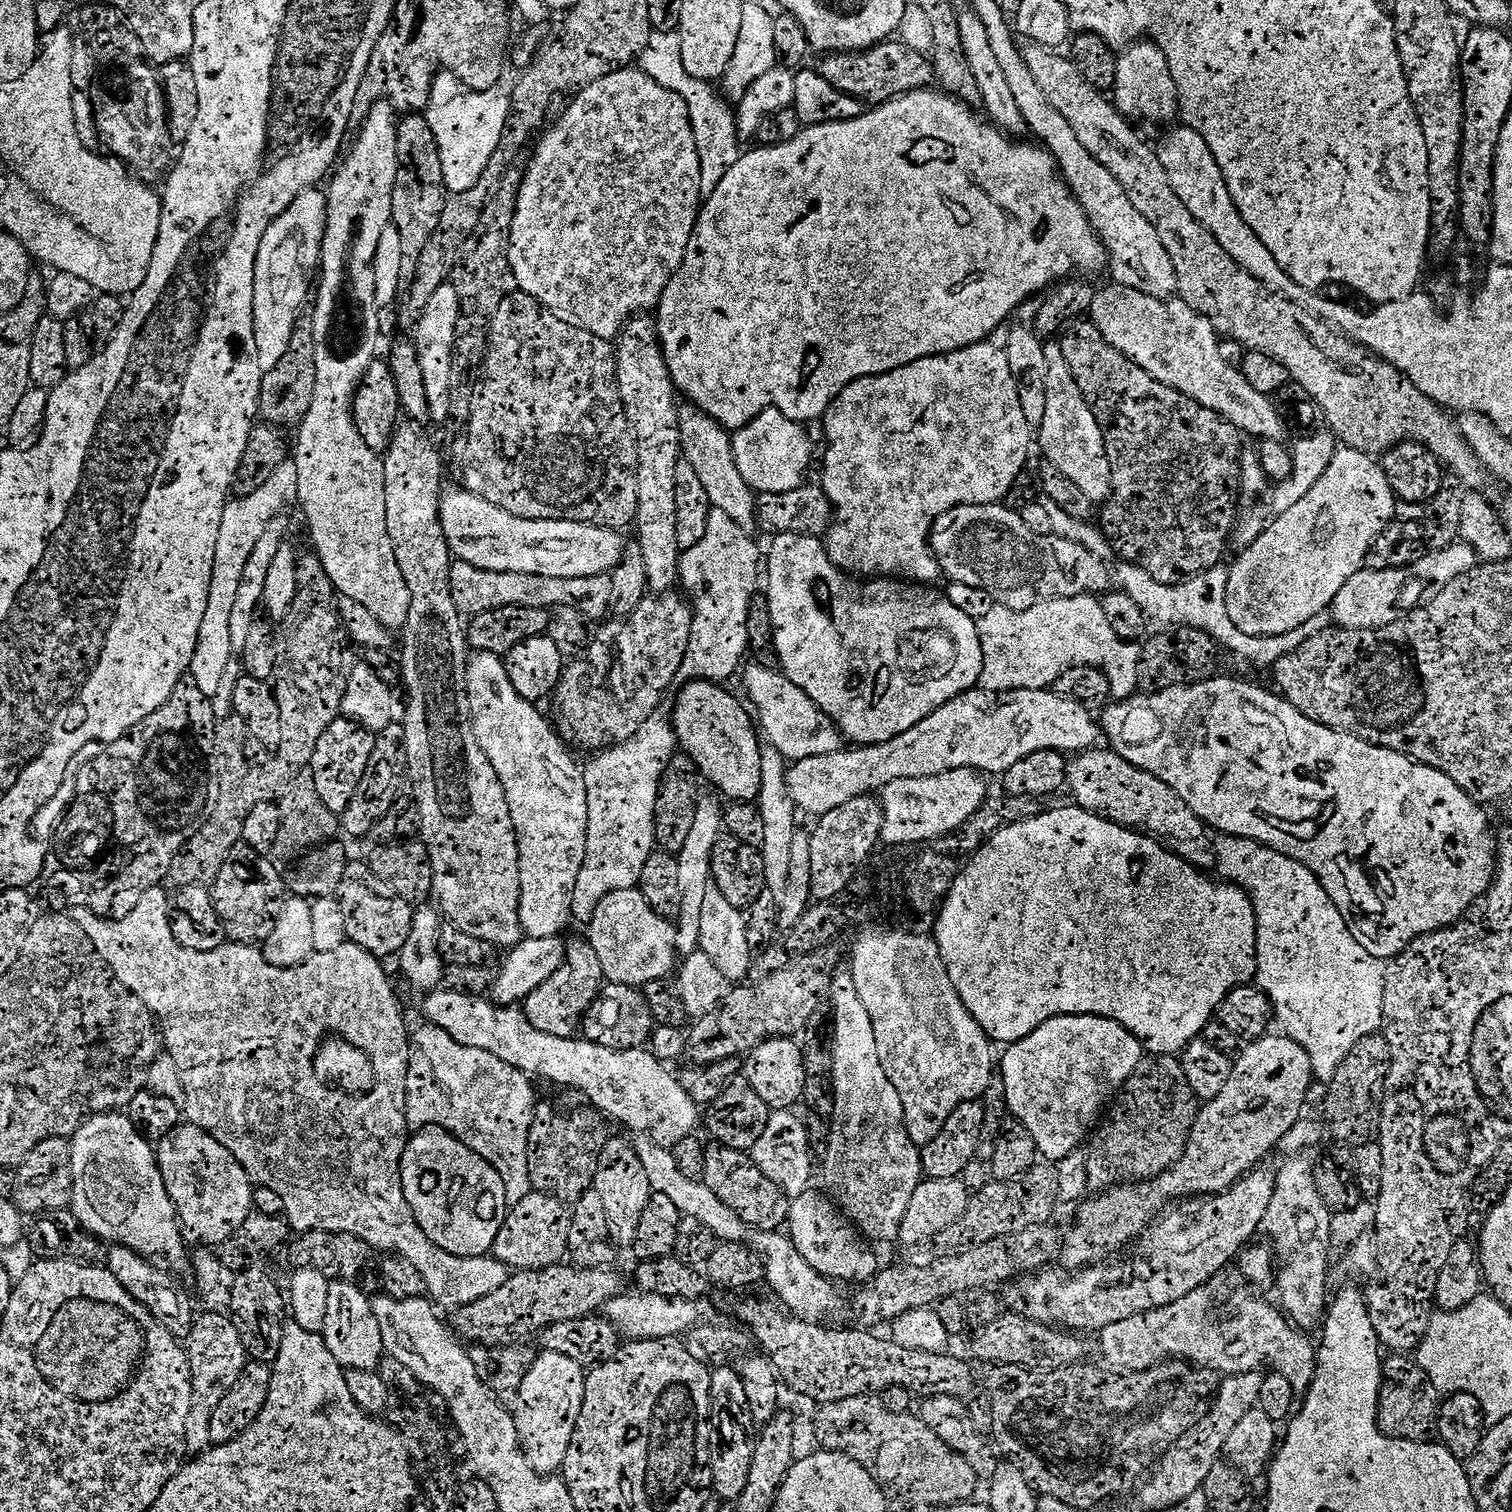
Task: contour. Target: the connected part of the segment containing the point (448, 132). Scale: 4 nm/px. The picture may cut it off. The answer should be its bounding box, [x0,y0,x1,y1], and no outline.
[423,55,521,190]

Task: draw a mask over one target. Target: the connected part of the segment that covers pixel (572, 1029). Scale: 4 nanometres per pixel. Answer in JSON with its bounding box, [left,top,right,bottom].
[522,948,604,1040]

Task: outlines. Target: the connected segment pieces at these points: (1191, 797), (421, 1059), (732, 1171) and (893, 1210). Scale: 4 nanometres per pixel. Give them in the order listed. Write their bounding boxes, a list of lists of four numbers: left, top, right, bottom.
[[1111,716,1496,962],[403,1023,538,1201],[703,1142,791,1231],[824,998,922,1241]]

